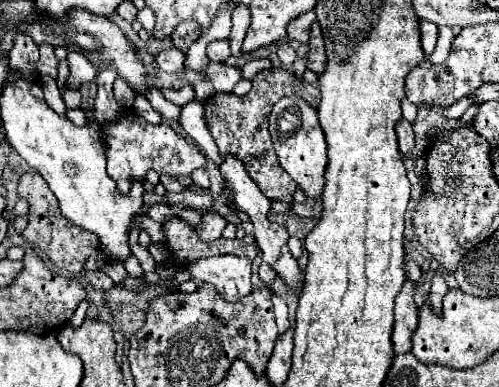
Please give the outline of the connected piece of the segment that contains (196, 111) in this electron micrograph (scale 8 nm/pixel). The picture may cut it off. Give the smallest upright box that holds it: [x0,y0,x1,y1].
[178,100,220,164]

